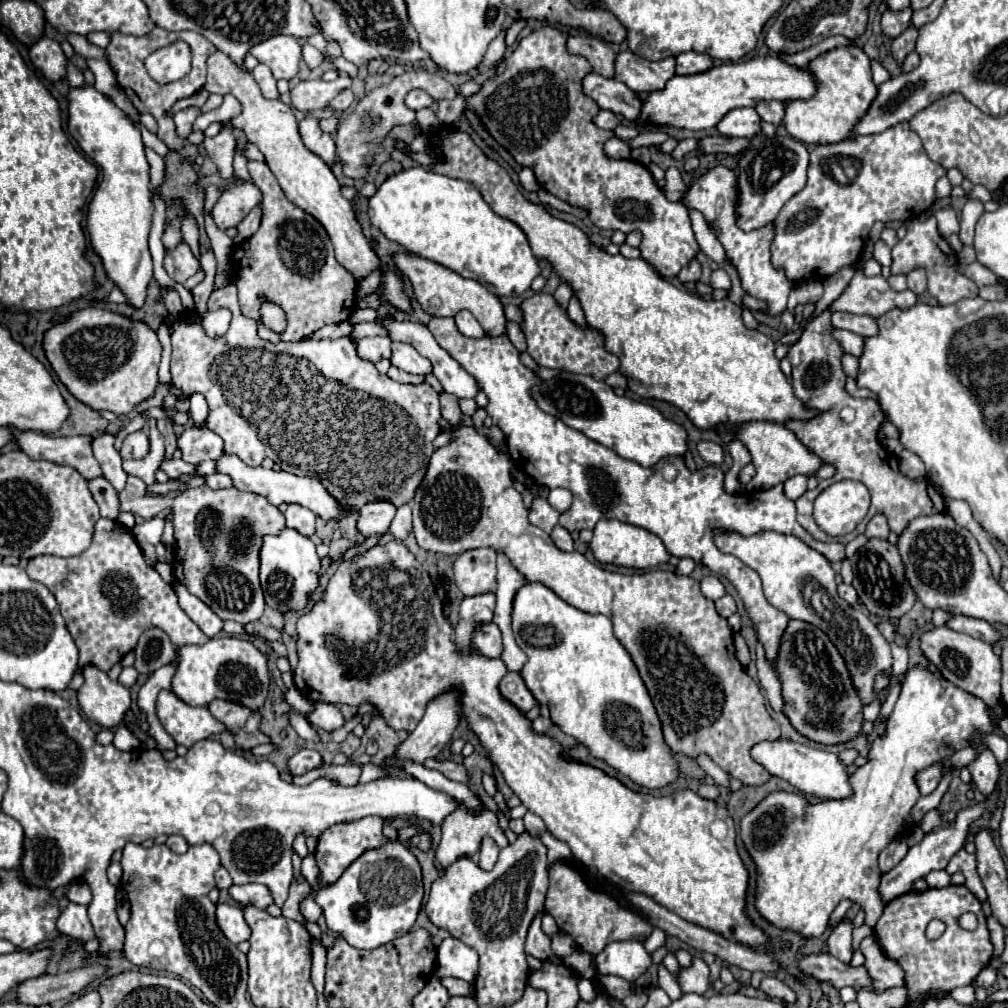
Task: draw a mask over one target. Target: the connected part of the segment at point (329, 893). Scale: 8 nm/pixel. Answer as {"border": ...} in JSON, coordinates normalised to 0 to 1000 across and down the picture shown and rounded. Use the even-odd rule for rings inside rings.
{"border":[[[385,835],[379,841],[361,845],[343,861],[335,875],[327,879],[317,879],[312,847],[301,851],[299,867],[306,873],[313,897],[321,903],[323,919],[339,929],[347,938],[359,942],[371,942],[391,931],[405,927],[413,915],[421,889],[417,857],[413,849],[397,835]]]}

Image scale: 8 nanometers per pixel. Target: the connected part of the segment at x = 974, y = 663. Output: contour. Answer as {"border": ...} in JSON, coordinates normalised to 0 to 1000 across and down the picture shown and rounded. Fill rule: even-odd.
{"border":[[[938,621],[927,623],[923,627],[915,629],[915,645],[919,653],[935,665],[937,673],[948,679],[950,683],[974,692],[980,700],[986,700],[992,694],[992,673],[994,673],[994,657],[986,647],[986,641],[964,633],[960,629],[946,627]]]}

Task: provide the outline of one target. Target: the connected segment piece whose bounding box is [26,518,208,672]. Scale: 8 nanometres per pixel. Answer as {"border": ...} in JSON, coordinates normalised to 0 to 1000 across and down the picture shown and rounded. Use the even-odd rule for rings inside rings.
{"border":[[[99,514],[93,536],[81,550],[71,554],[36,552],[28,558],[26,567],[56,591],[67,625],[79,643],[79,663],[95,661],[107,667],[135,643],[139,629],[153,621],[169,631],[175,647],[187,639],[206,637],[206,631],[179,605],[171,581],[145,560],[131,528],[115,516]]]}

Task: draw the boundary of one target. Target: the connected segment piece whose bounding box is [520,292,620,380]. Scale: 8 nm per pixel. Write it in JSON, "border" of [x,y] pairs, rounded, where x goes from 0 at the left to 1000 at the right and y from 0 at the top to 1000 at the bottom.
{"border":[[[534,290],[522,296],[516,306],[520,310],[518,327],[524,339],[524,351],[534,359],[534,363],[556,365],[569,371],[583,371],[583,373],[589,373],[591,377],[599,377],[603,371],[615,365],[613,355],[601,349],[597,339],[593,337],[597,333],[591,327],[585,327],[585,325],[577,327],[569,319],[565,319],[565,315],[562,313],[562,308],[558,308],[546,292]]]}

